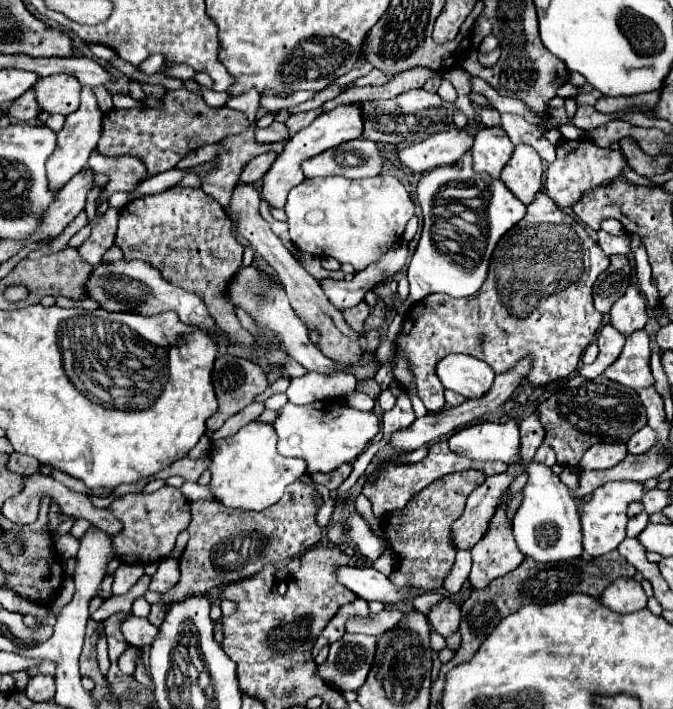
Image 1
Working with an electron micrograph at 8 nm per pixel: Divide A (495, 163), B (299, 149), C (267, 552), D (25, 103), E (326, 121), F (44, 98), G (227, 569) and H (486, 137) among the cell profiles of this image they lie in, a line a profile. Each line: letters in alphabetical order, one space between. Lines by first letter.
A H
B E
C G
D
F

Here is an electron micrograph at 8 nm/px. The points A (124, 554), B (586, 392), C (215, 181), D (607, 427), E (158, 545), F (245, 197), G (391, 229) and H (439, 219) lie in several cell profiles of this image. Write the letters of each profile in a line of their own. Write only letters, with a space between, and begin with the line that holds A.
A E
B D
C
F
G
H

